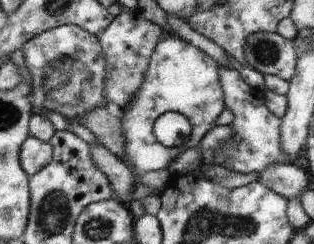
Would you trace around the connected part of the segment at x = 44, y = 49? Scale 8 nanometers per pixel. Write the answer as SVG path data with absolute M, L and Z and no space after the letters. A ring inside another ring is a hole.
M63 25L30 38L20 51L31 73L32 106L50 110L66 120L80 122L88 110L103 107L104 68L106 60L97 37L77 25Z

